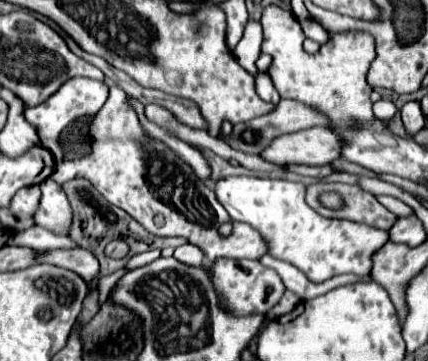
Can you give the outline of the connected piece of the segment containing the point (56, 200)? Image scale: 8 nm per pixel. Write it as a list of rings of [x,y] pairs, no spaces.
[[[47,178],[41,184],[41,204],[35,214],[37,226],[43,226],[59,236],[67,236],[71,230],[71,204],[67,200],[67,194],[63,192],[61,184]]]

